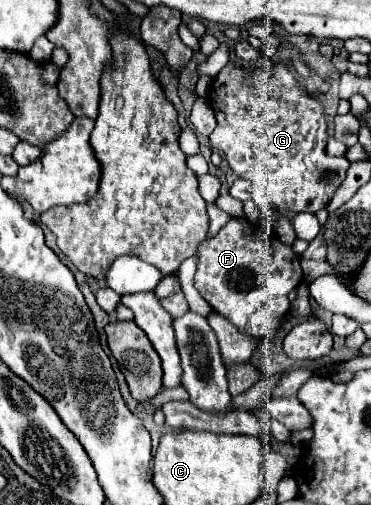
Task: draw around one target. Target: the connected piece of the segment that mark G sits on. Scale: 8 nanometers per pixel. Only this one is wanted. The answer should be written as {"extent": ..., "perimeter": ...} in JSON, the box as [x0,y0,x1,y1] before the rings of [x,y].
{"extent":[208,64,350,220],"perimeter":[[[228,64],[216,76],[212,92],[208,96],[218,120],[218,126],[208,136],[210,146],[226,156],[230,168],[240,178],[246,178],[252,182],[250,194],[256,204],[272,204],[278,210],[278,214],[288,220],[292,220],[300,212],[316,214],[318,210],[326,208],[326,204],[332,200],[334,192],[344,182],[346,170],[350,166],[346,158],[332,158],[326,154],[328,132],[326,132],[326,116],[322,112],[322,104],[310,98],[308,92],[296,84],[286,64],[276,64],[274,74],[268,78],[264,86],[258,86],[258,88],[244,84],[246,74],[248,74],[246,68]]]}

